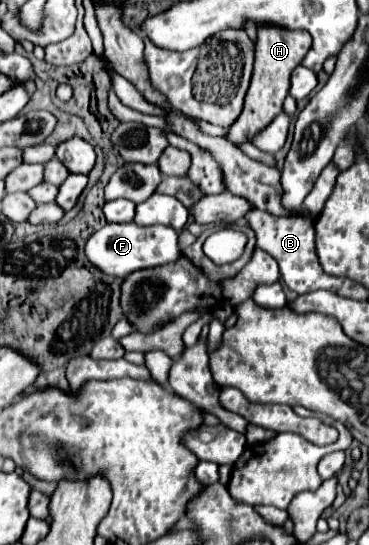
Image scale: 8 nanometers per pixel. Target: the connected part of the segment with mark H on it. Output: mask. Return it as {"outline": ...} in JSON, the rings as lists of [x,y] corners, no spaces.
{"outline":[[[280,27],[258,29],[254,73],[252,73],[250,89],[246,93],[244,109],[242,109],[240,117],[228,129],[226,137],[230,143],[240,145],[244,141],[252,141],[254,135],[260,133],[266,125],[270,125],[272,119],[282,111],[282,103],[290,89],[290,73],[294,67],[300,65],[300,61],[308,53],[310,45],[312,45],[312,37],[308,31],[286,31]]]}

